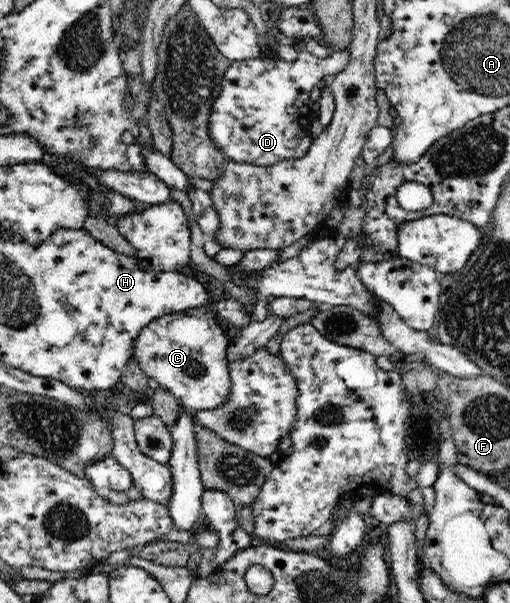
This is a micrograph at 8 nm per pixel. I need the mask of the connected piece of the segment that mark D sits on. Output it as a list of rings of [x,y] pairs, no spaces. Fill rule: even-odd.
[[[349,48],[334,51],[326,58],[302,50],[292,62],[267,56],[232,62],[211,107],[208,135],[212,143],[233,163],[271,167],[283,159],[294,158],[301,139],[310,135],[312,122],[318,120],[318,107],[311,99],[311,90],[323,76],[343,71],[349,55]]]

